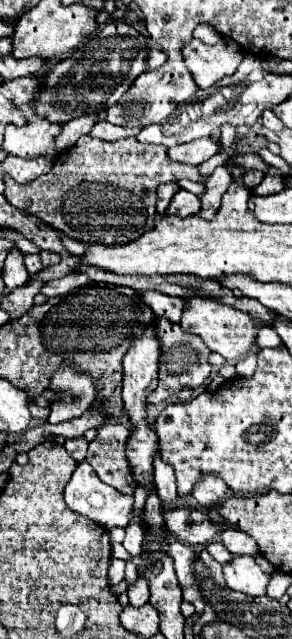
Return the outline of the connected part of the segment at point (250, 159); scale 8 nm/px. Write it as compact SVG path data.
M246 154L246 156L236 156L236 164L242 166L242 168L258 168L262 172L270 172L272 166L264 164L264 160L258 156L258 154Z

